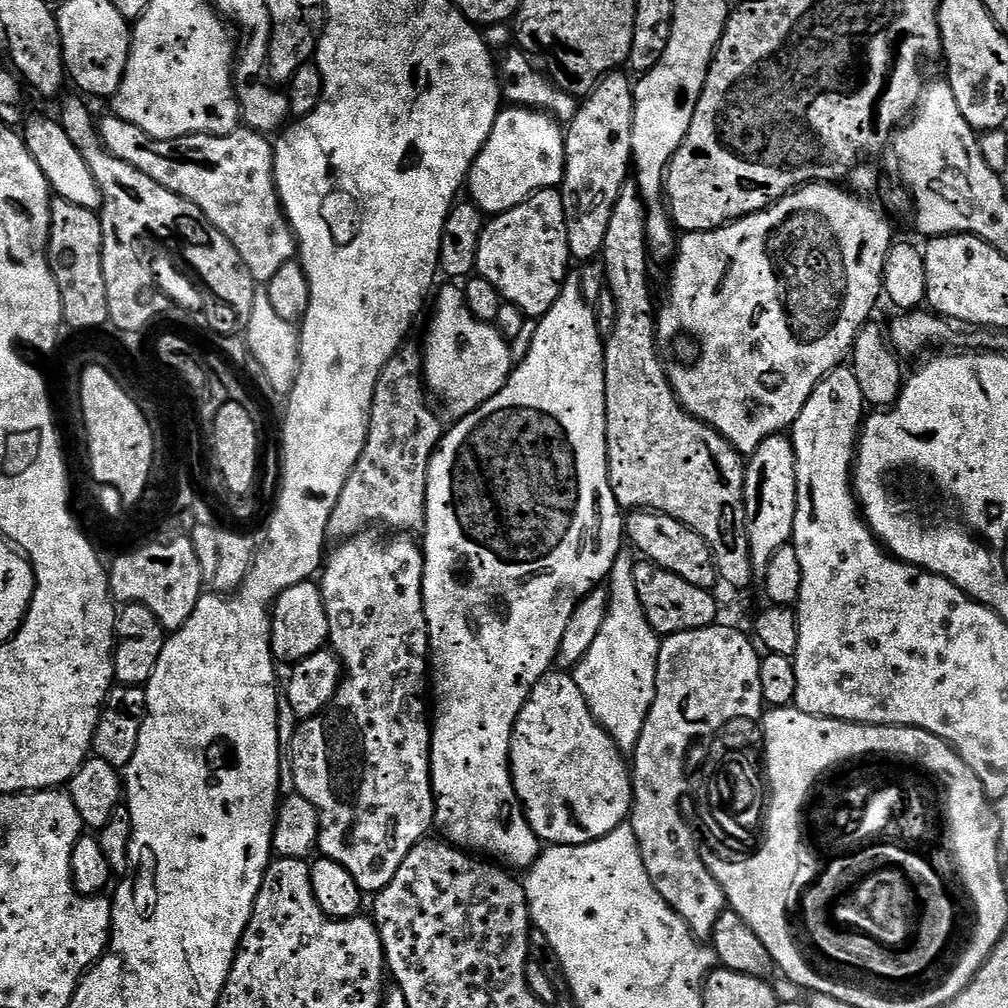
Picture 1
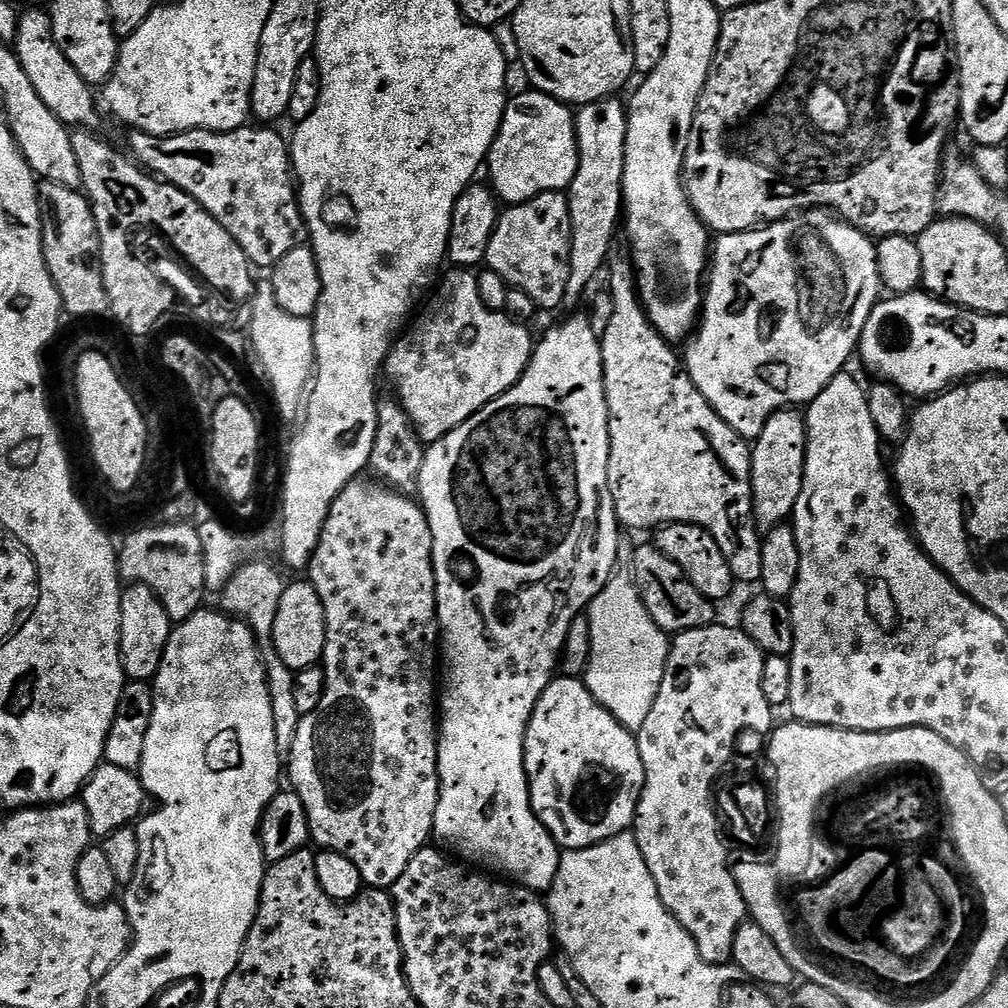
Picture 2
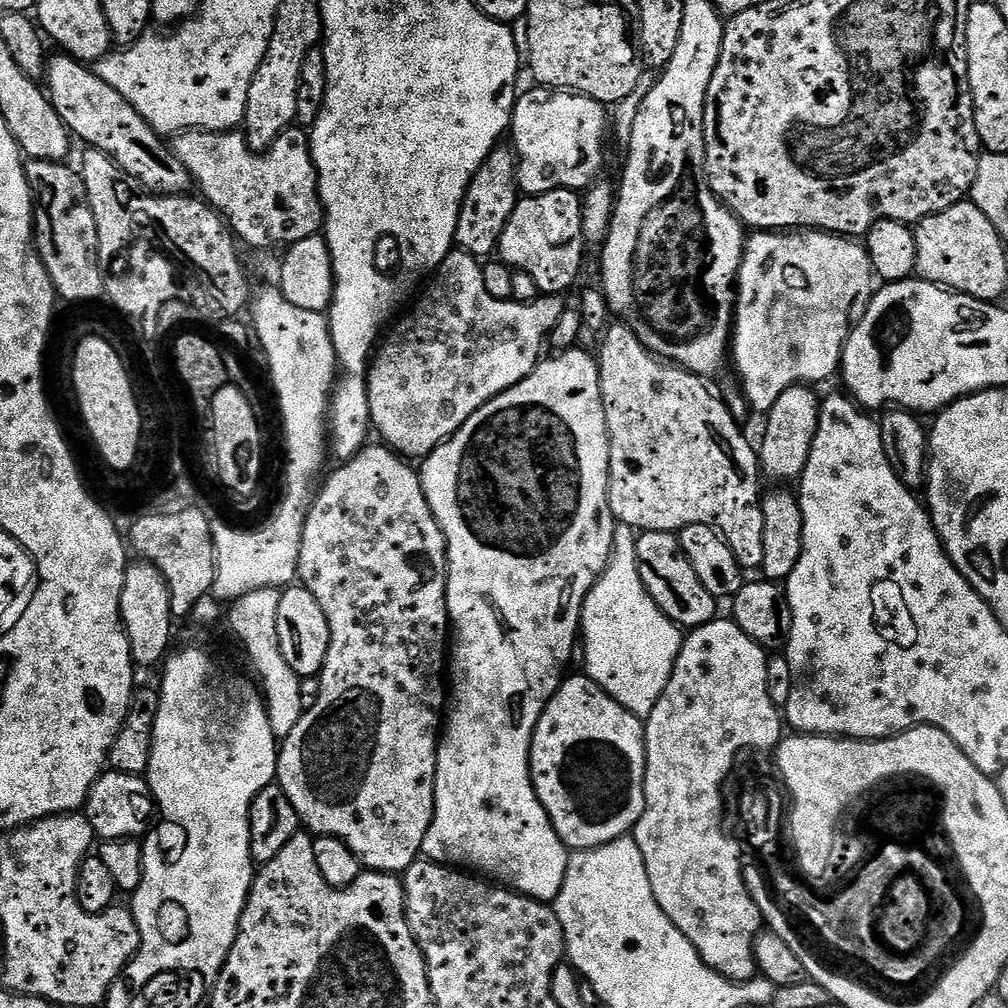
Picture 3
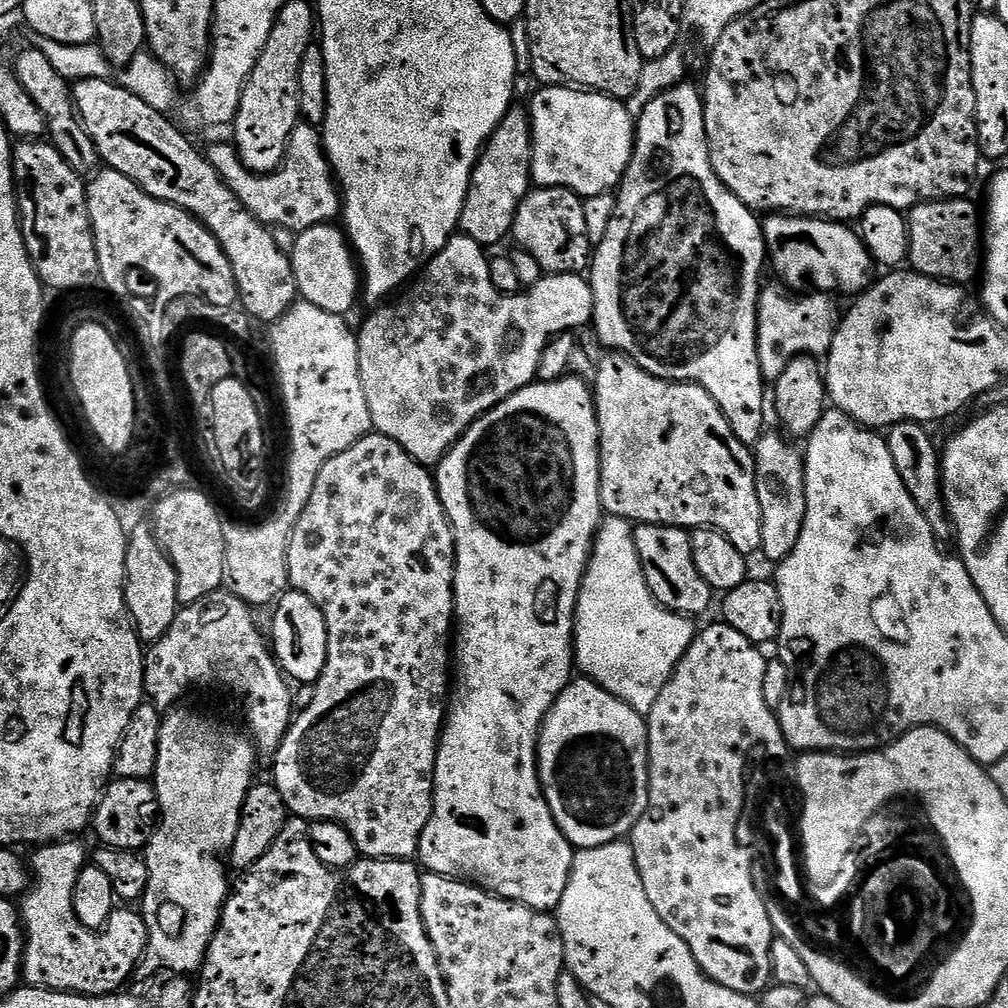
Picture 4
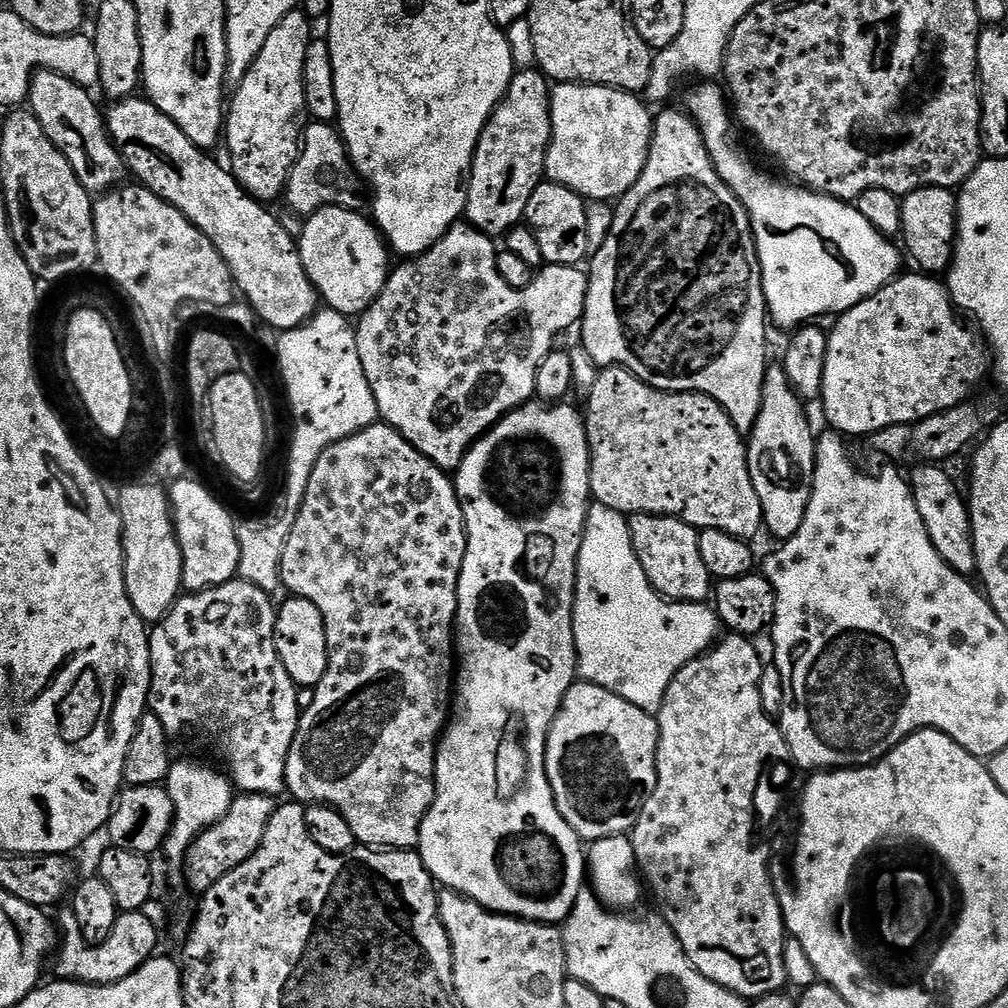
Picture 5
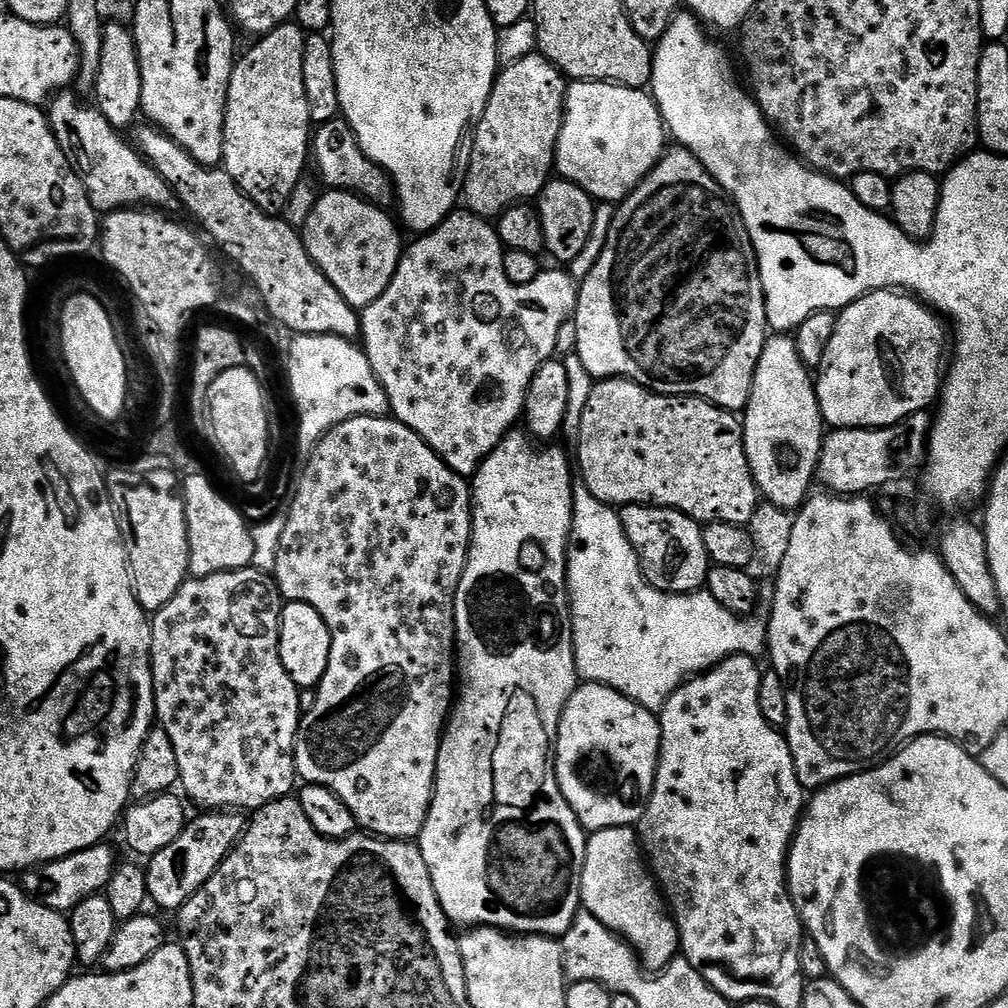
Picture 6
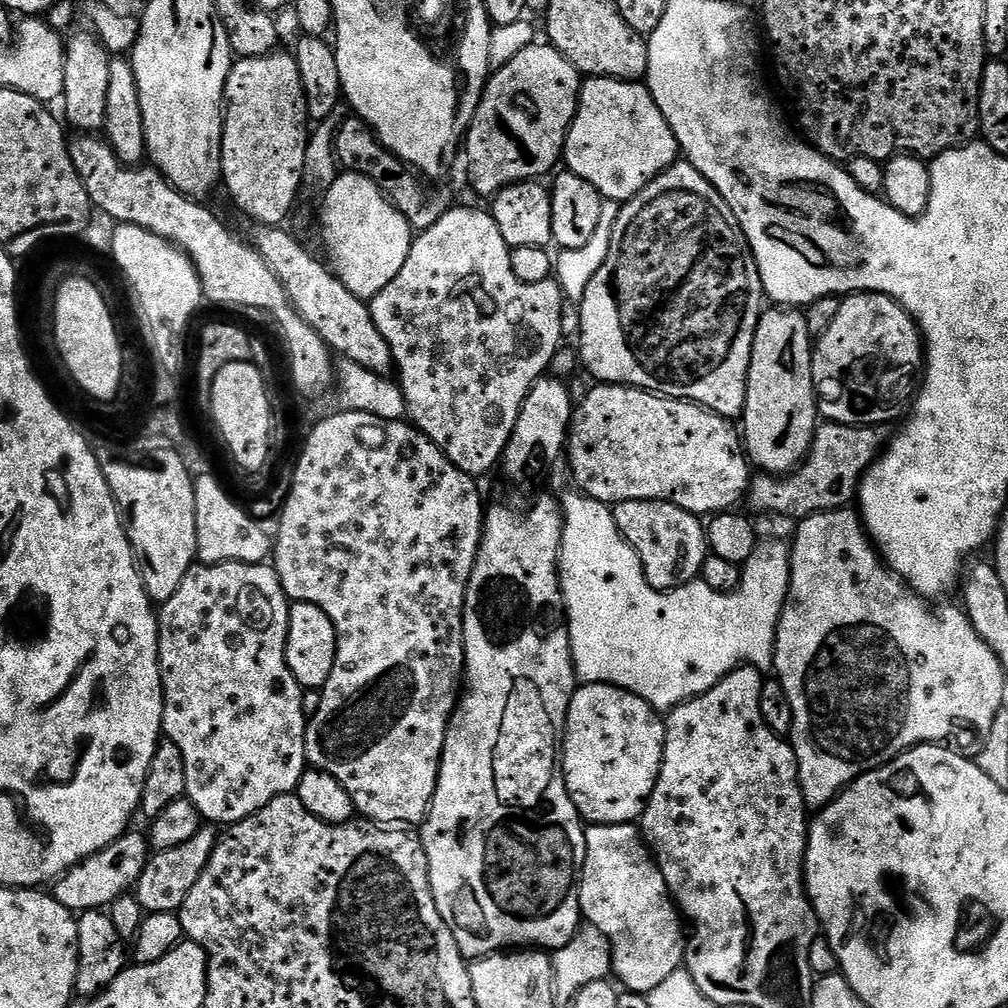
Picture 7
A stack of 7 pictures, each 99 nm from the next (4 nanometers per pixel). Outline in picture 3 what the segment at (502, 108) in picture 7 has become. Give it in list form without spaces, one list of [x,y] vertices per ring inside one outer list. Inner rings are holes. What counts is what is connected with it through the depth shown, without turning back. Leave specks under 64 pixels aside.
[[[497,146],[492,149],[486,163],[477,170],[474,178],[468,183],[464,201],[460,204],[455,247],[477,258],[491,257],[497,251],[502,230],[518,199],[516,158],[507,147],[505,148]]]

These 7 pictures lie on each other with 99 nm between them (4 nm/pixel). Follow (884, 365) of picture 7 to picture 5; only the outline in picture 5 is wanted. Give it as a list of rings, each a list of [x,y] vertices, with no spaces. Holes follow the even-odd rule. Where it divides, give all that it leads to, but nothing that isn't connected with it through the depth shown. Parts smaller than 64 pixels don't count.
[[[901,274],[896,277],[895,280],[892,281],[890,284],[885,284],[884,287],[879,288],[877,292],[873,294],[870,298],[866,298],[859,304],[858,306],[854,306],[851,310],[846,313],[843,313],[839,317],[840,320],[837,322],[833,328],[830,328],[828,332],[828,349],[826,350],[826,370],[824,371],[824,390],[822,393],[822,405],[824,404],[824,416],[828,419],[827,427],[829,429],[835,430],[845,437],[853,438],[852,436],[865,436],[865,438],[871,437],[873,434],[880,432],[883,428],[889,428],[890,426],[894,426],[895,424],[915,424],[918,420],[925,420],[926,418],[930,418],[930,414],[938,414],[939,412],[949,412],[954,406],[958,406],[959,404],[964,403],[965,400],[969,399],[977,391],[976,383],[979,382],[980,379],[983,378],[984,375],[989,375],[990,372],[990,352],[989,349],[986,347],[985,341],[983,339],[978,338],[977,333],[973,331],[971,332],[968,328],[963,328],[962,325],[956,321],[956,316],[958,317],[957,309],[954,307],[952,303],[952,297],[948,294],[948,289],[945,287],[943,283],[940,284],[938,281],[939,279],[933,278],[931,275],[928,274],[915,274],[916,276],[907,276],[907,274]]]

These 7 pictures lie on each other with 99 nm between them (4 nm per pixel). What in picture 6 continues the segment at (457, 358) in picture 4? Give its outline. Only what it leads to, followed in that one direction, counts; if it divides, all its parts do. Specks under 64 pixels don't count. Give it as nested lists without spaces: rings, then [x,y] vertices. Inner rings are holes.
[[[467,210],[453,211],[452,215],[446,217],[434,231],[425,232],[413,240],[416,241],[409,248],[407,245],[403,249],[400,265],[396,268],[390,286],[386,286],[386,290],[370,307],[363,309],[360,318],[362,347],[378,382],[386,390],[391,415],[401,420],[410,430],[418,433],[444,459],[446,466],[450,466],[450,470],[454,470],[465,478],[471,478],[475,476],[485,458],[504,441],[504,437],[509,432],[517,427],[524,410],[524,399],[534,374],[546,361],[553,359],[555,352],[552,351],[555,350],[556,343],[560,340],[560,331],[563,330],[564,323],[567,320],[569,323],[573,319],[576,311],[578,284],[567,271],[548,272],[548,270],[541,271],[540,276],[534,278],[534,282],[526,286],[518,286],[510,282],[510,278],[506,278],[504,269],[506,249],[500,243],[500,236],[495,227],[487,219],[473,216]]]

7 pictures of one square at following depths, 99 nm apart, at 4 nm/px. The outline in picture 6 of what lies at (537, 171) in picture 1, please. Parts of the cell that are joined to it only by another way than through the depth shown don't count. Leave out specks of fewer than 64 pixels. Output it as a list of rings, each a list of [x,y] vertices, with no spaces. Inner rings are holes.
[[[593,80],[587,82],[572,82],[568,84],[568,97],[564,99],[564,125],[560,131],[560,137],[556,143],[556,166],[555,171],[561,177],[570,182],[574,182],[582,190],[591,194],[593,200],[597,202],[620,202],[625,196],[628,196],[638,187],[644,179],[654,170],[657,162],[664,157],[666,145],[664,145],[664,136],[666,140],[666,125],[660,117],[660,107],[652,99],[647,91],[638,88],[624,88],[621,84],[599,84]]]

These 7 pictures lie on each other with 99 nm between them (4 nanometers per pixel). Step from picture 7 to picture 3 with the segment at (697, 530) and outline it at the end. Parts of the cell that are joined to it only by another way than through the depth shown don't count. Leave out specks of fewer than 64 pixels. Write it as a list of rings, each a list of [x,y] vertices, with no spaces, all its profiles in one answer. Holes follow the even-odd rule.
[[[640,532],[636,537],[636,553],[638,554],[638,574],[658,610],[666,614],[681,629],[700,628],[717,619],[718,601],[716,597],[698,582],[698,574],[694,574],[694,566],[690,566],[690,558],[686,558],[686,550],[682,550],[680,538],[674,532]]]

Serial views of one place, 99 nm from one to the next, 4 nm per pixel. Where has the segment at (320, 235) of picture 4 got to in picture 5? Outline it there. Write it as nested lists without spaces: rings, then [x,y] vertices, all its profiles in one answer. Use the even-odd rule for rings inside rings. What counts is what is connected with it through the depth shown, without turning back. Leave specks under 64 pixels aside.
[[[330,206],[314,213],[303,221],[304,229],[298,232],[298,247],[302,266],[310,278],[310,282],[316,288],[317,297],[324,300],[329,309],[341,312],[349,318],[359,318],[364,311],[378,298],[378,294],[384,289],[384,283],[388,281],[390,263],[390,249],[375,223],[363,211],[355,208],[339,208]]]

